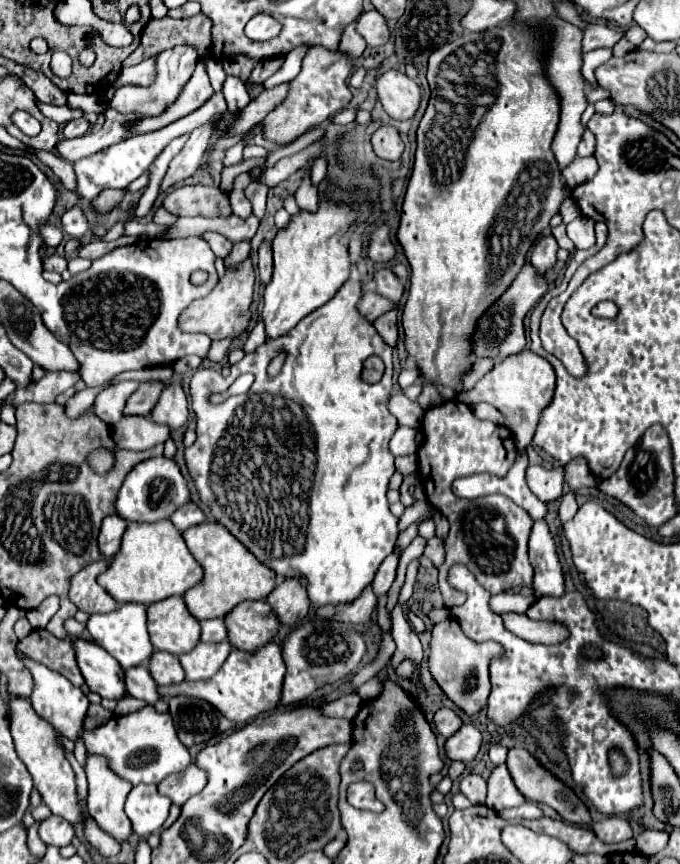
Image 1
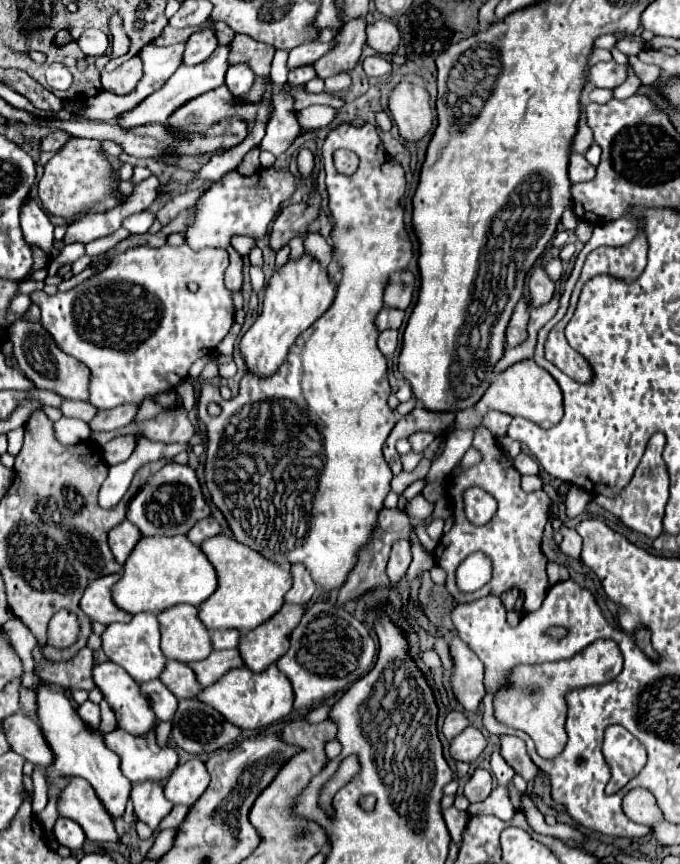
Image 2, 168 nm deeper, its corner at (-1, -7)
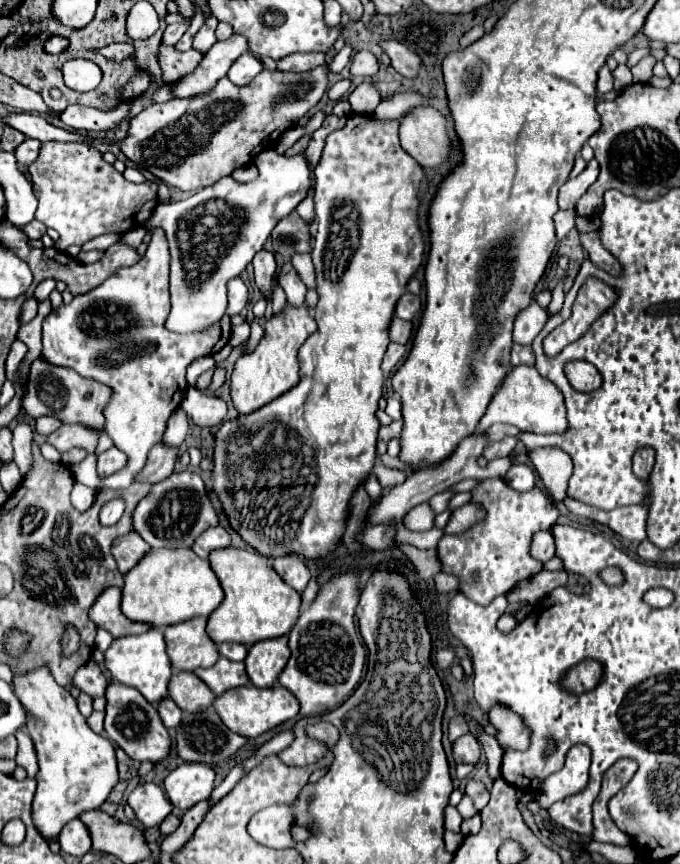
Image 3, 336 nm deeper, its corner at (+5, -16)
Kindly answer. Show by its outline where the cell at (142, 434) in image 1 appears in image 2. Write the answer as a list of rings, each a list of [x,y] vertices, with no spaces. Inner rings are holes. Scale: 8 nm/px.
[[[119,435],[119,437],[111,439],[111,441],[107,441],[101,447],[101,451],[103,451],[105,463],[109,463],[109,465],[123,463],[133,453],[133,435]]]

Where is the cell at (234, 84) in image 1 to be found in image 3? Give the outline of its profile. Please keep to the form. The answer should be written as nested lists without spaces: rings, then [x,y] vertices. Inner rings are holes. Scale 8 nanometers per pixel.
[[[245,52],[243,56],[239,56],[235,62],[233,62],[233,66],[231,66],[231,70],[229,70],[229,80],[233,82],[233,84],[247,84],[251,78],[255,78],[261,70],[265,68],[265,64],[253,54],[253,52]]]

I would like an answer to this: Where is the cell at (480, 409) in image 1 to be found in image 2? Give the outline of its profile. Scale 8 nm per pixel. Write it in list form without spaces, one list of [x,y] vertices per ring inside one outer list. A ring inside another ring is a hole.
[[[489,411],[483,415],[481,423],[491,431],[493,437],[503,437],[509,423],[511,423],[511,415],[505,415],[505,413],[499,413],[499,411]]]

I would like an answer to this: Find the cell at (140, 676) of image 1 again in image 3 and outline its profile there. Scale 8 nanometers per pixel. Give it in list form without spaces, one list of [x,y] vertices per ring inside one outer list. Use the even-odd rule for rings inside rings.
[[[171,698],[163,700],[163,704],[157,704],[157,708],[159,708],[159,714],[161,714],[163,724],[165,724],[169,730],[173,730],[173,728],[177,728],[177,726],[181,724],[183,710],[181,710]]]

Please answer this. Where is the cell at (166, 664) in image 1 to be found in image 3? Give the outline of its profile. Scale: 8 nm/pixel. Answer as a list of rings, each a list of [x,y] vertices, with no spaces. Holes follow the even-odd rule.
[[[177,672],[171,678],[169,698],[173,698],[175,704],[179,704],[179,708],[185,712],[203,712],[217,696],[193,672]]]

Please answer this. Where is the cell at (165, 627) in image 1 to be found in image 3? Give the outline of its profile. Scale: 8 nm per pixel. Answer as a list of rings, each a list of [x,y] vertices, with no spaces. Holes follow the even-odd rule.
[[[207,618],[171,624],[163,634],[175,670],[193,672],[199,666],[213,666],[219,660],[217,646],[207,634]]]

